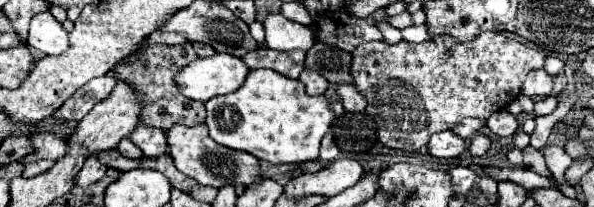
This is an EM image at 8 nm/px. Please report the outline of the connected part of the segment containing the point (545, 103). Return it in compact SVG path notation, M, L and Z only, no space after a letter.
M548 95L548 97L540 99L540 101L536 101L534 113L536 113L536 115L548 115L548 113L552 113L552 111L556 109L556 105L558 105L556 95Z

